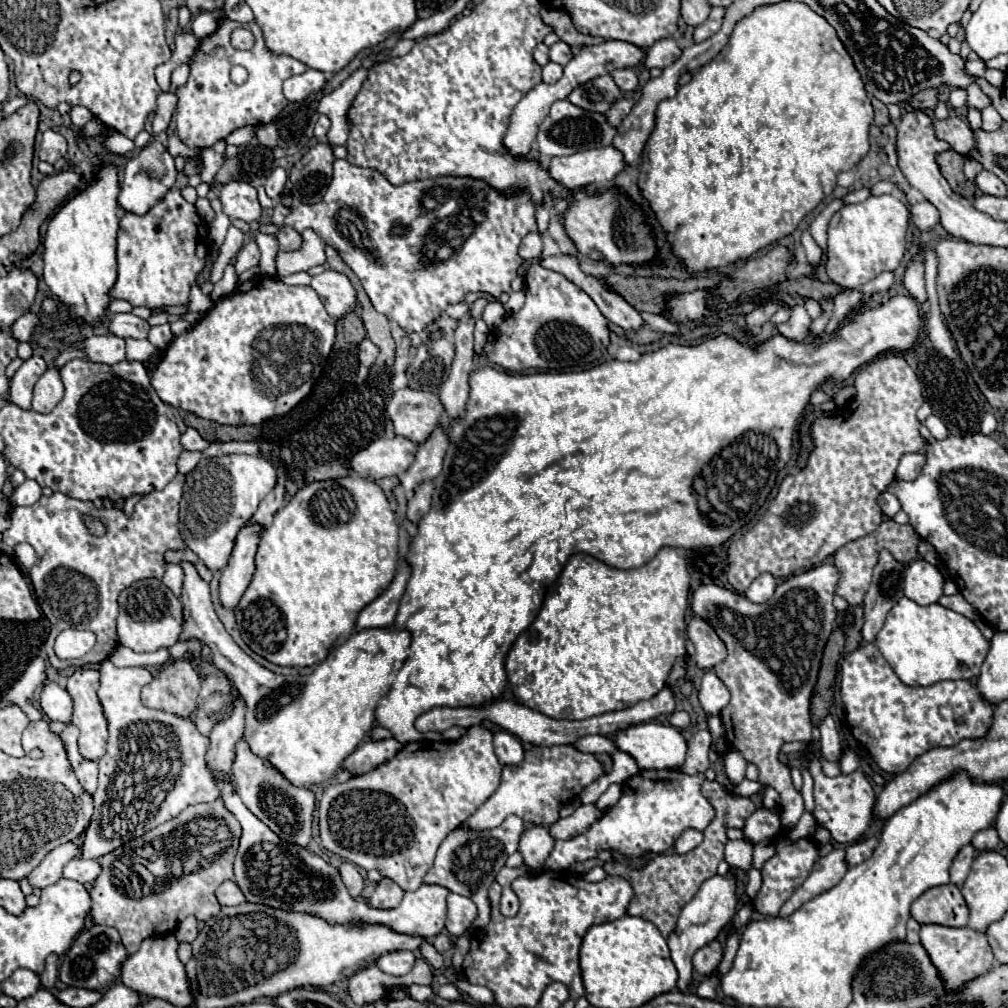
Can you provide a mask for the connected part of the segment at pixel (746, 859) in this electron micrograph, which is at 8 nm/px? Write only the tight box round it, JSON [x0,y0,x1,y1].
[726,839,754,871]

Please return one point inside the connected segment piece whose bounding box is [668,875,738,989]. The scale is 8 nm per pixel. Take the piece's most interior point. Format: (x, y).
(700, 921)

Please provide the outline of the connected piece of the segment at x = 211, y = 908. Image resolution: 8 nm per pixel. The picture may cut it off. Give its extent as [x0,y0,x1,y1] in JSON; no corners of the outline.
[90,797,242,953]

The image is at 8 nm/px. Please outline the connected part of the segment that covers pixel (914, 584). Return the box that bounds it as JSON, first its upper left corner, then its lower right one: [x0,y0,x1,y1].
[904,559,944,605]

